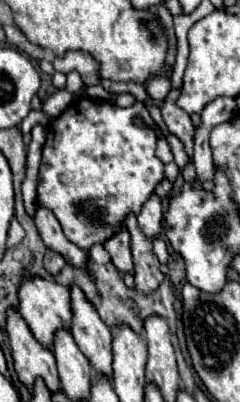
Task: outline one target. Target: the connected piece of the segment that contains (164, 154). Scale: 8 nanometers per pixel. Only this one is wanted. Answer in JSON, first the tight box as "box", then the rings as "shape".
{"box":[156,137,174,163],"shape":[[[160,137],[160,139],[158,139],[156,157],[158,157],[162,163],[170,163],[170,161],[174,161],[174,157],[172,157],[172,151],[170,151],[170,145],[166,143],[166,139],[164,139],[164,137]]]}

